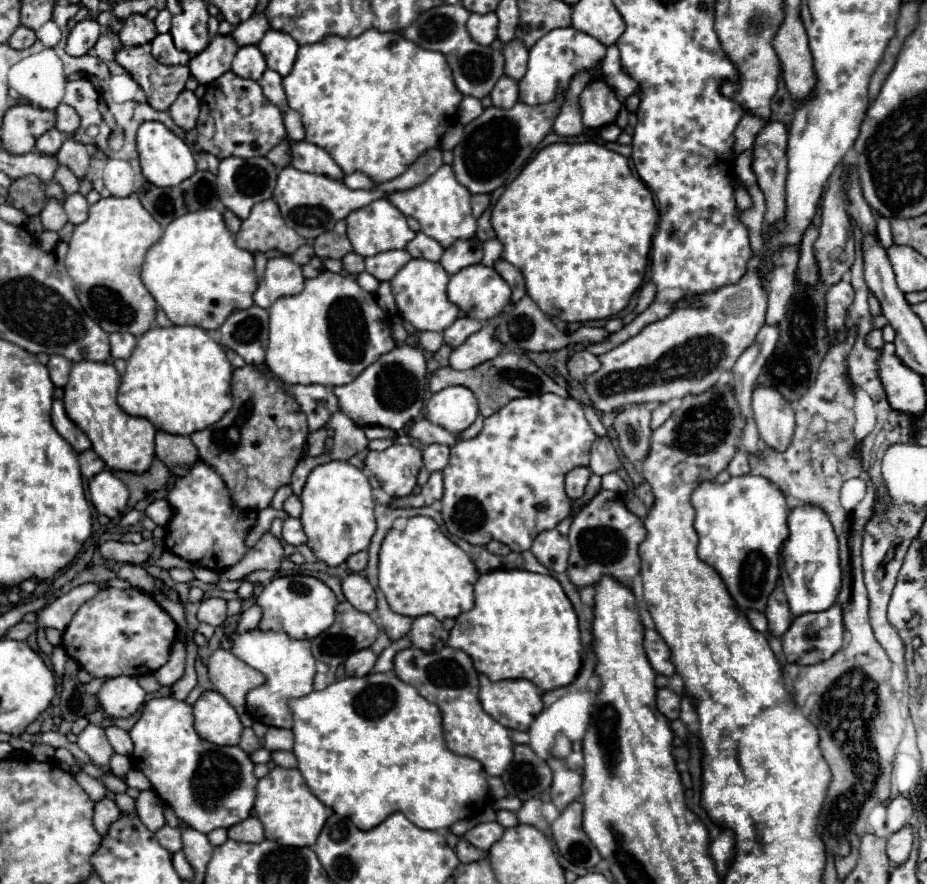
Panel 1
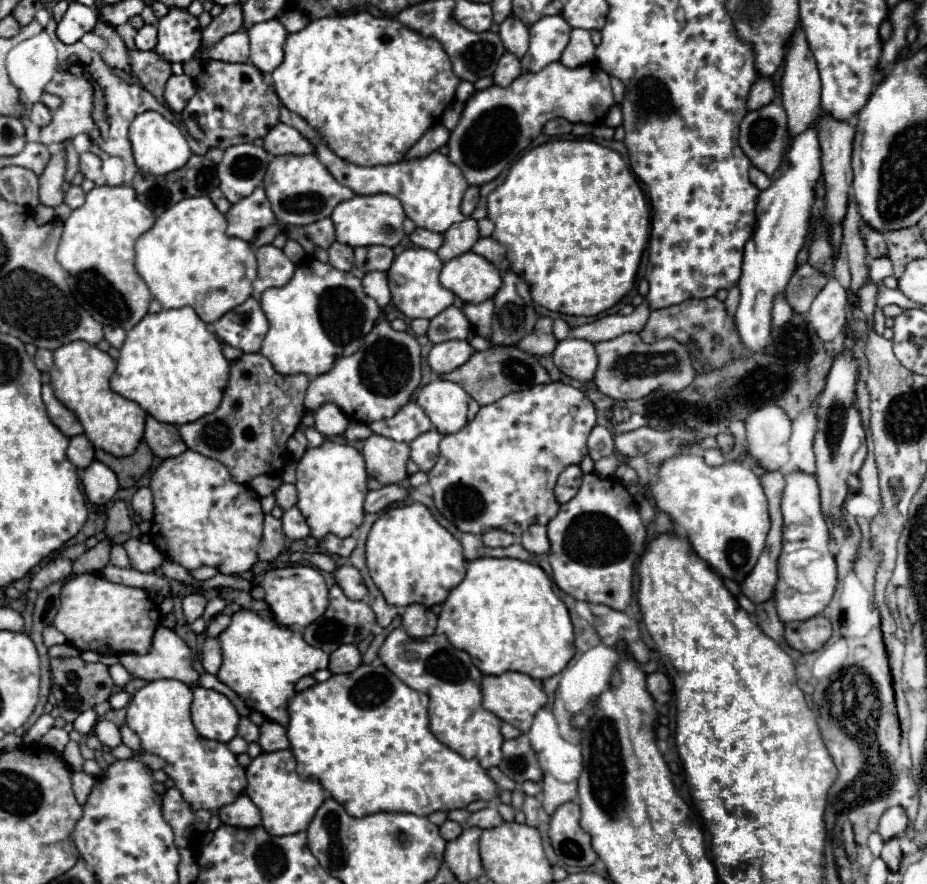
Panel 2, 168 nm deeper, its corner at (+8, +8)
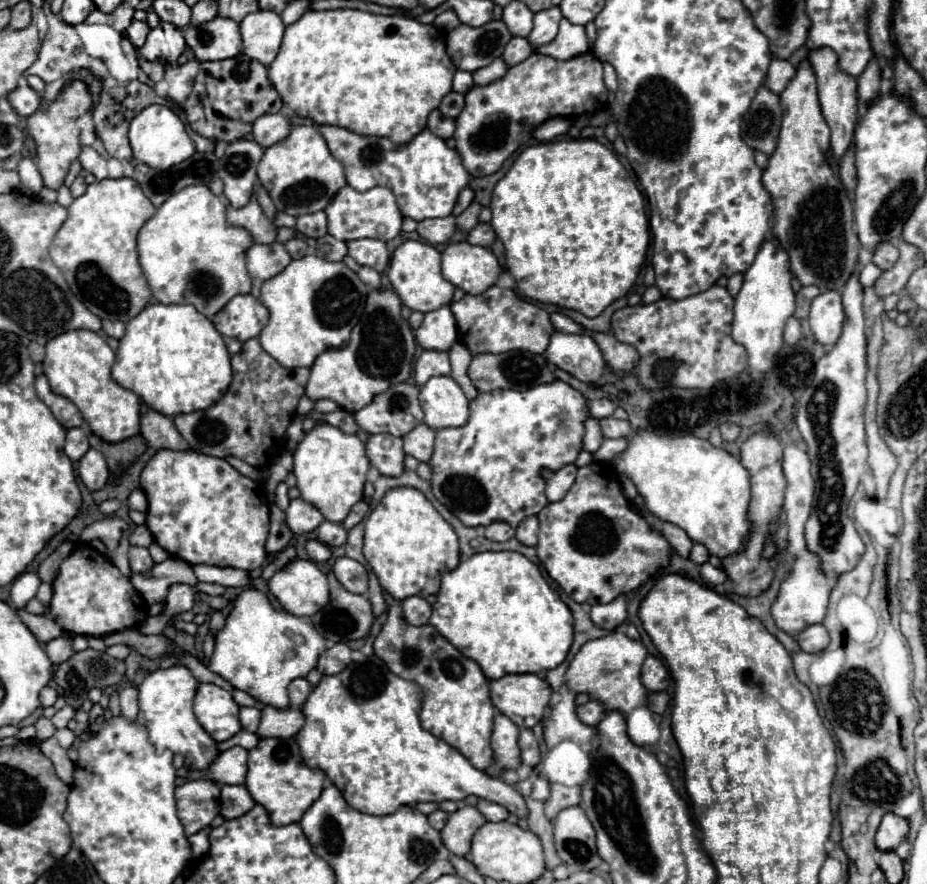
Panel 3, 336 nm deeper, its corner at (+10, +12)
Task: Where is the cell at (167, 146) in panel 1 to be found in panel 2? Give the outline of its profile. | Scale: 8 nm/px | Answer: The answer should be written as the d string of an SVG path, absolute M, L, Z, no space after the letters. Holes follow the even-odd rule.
M159 112L139 114L129 126L129 140L133 144L133 156L135 156L137 168L147 174L163 176L173 170L179 170L181 166L185 166L185 162L191 156L189 144L185 140L185 136L181 134L181 130L175 124L171 124L169 120L165 120Z

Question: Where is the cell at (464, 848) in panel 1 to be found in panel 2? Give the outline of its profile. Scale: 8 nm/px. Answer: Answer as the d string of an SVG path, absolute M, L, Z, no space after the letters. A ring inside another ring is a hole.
M447 820L447 822L439 828L439 832L441 832L441 836L443 836L447 842L451 842L451 840L455 840L455 838L459 838L459 836L461 836L463 828L461 828L457 822Z

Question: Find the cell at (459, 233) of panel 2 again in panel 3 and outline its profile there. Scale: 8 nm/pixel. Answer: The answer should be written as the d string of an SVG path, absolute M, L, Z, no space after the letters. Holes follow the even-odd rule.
M473 200L471 202L471 206L461 214L461 216L457 216L457 226L459 228L463 228L465 232L469 232L469 228L473 228L473 226L477 226L477 218L479 218L479 212L481 212L481 204L477 202L477 200Z

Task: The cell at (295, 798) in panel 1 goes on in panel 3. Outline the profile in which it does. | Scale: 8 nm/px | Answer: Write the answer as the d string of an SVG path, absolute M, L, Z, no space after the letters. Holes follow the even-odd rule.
M261 738L259 744L249 750L247 768L245 786L249 788L253 800L269 812L273 824L277 826L299 822L309 804L313 804L313 800L321 794L327 778L323 770L305 766L295 738Z

